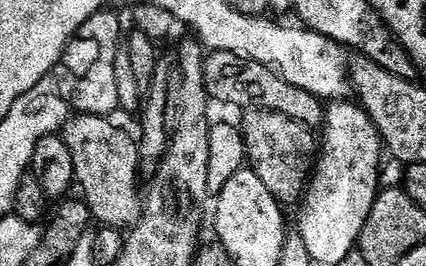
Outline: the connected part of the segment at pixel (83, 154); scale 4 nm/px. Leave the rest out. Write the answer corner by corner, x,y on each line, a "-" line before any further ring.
80,114
68,117
63,126
61,136
65,145
73,156
73,168
75,169
75,180
78,189
83,189
82,201
86,202
92,219
100,227
110,228
120,232
126,231
139,221
139,215
143,213
143,198
141,197
141,186
139,190
139,143
134,137
131,138
119,126
111,123
110,117
102,114

